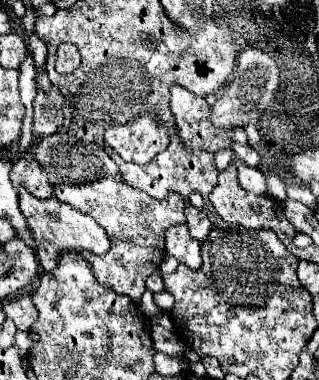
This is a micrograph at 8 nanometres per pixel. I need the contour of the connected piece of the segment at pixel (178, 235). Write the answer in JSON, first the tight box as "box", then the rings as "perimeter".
{"box":[166,224,202,270],"perimeter":[[[184,224],[172,226],[166,232],[166,252],[192,270],[198,270],[202,266],[200,242],[188,234],[188,228]]]}

